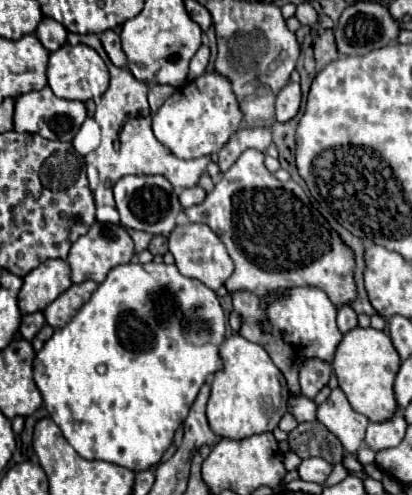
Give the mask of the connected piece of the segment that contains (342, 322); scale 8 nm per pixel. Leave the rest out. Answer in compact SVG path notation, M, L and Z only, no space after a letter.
M341 305L337 311L337 327L341 333L347 333L357 327L357 313L349 305Z

